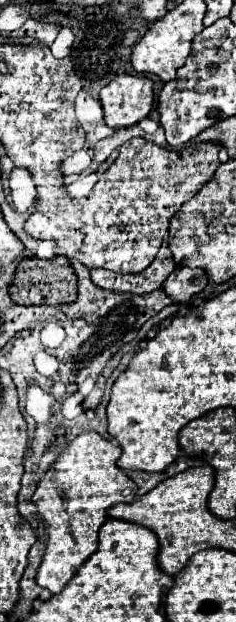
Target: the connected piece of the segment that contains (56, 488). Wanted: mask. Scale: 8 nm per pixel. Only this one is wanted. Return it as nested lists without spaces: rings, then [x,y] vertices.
[[[82,432],[64,448],[36,486],[32,502],[46,520],[50,536],[36,582],[52,594],[62,592],[80,566],[96,552],[98,530],[108,520],[108,508],[116,502],[132,502],[136,498],[136,484],[116,464],[120,454],[122,448],[102,438],[98,432]]]

